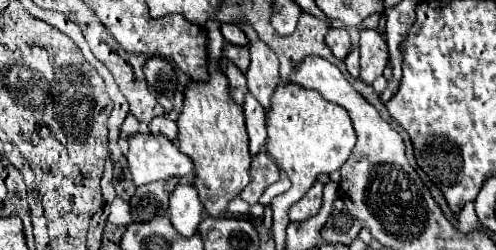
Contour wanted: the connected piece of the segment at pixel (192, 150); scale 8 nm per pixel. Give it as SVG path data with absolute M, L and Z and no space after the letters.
M213 19L205 23L205 29L209 37L209 81L191 83L185 89L185 105L177 119L177 147L181 153L191 157L195 165L195 189L199 191L199 199L203 201L207 215L219 217L225 211L227 203L237 197L251 179L251 153L243 121L243 109L229 97L227 79L217 67L217 61L221 59L223 51L223 35L219 31L217 21Z

